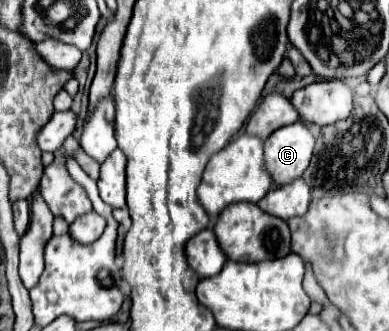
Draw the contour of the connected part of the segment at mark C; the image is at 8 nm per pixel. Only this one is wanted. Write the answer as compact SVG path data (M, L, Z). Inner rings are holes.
M294 122L272 132L264 142L264 166L276 186L290 184L308 168L314 136L304 122Z

